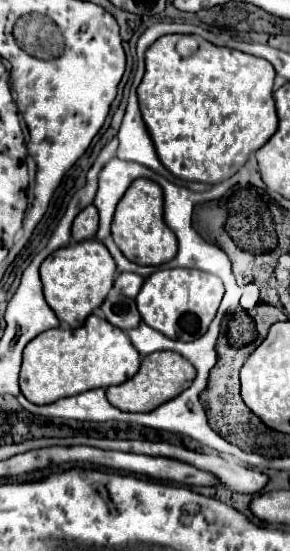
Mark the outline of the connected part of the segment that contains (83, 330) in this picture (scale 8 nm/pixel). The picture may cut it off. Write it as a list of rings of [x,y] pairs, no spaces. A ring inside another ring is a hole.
[[[91,314],[81,328],[53,328],[33,338],[23,351],[19,386],[29,402],[51,404],[65,396],[121,384],[137,374],[139,364],[141,356],[129,336],[105,318]]]

